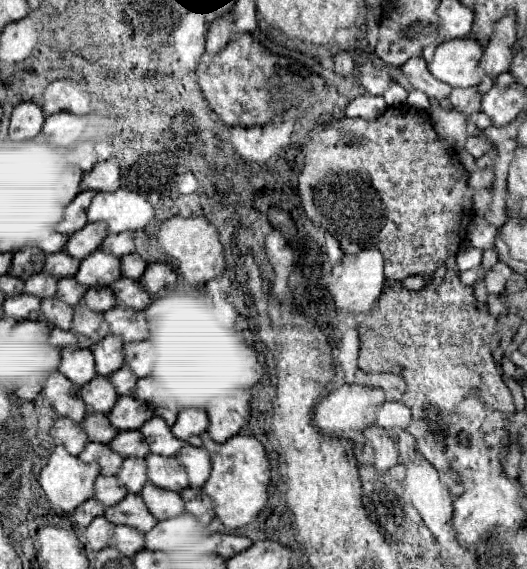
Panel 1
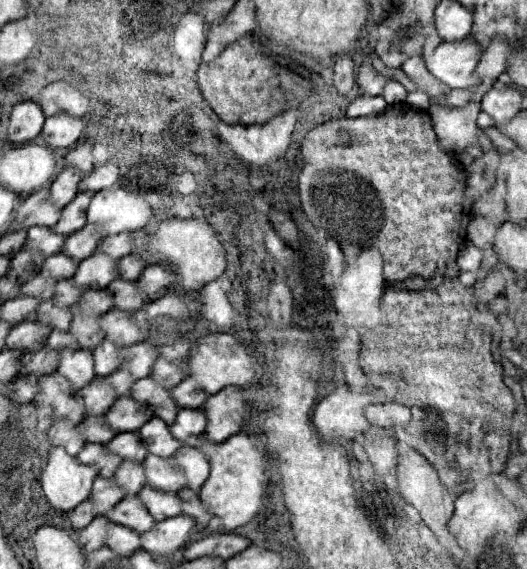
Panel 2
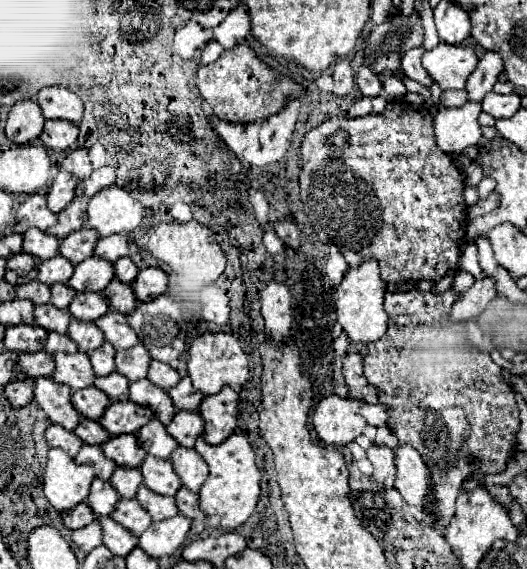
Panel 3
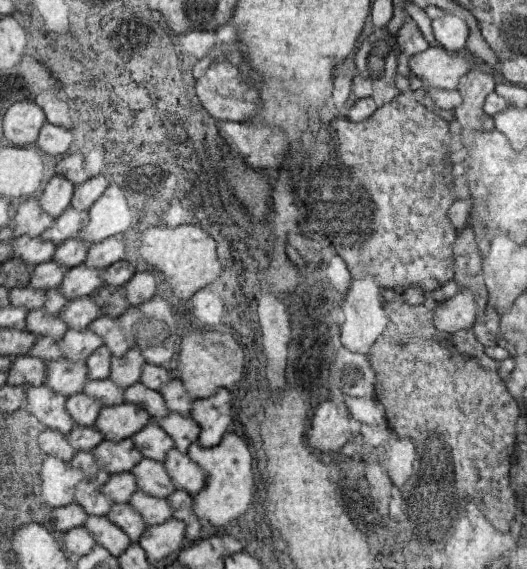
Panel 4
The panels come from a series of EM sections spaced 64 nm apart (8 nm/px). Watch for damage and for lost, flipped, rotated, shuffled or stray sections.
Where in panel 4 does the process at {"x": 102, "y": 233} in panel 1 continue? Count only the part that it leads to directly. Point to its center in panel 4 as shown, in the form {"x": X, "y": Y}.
{"x": 71, "y": 254}

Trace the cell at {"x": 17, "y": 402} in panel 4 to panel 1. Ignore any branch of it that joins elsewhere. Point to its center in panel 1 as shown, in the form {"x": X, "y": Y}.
{"x": 30, "y": 385}

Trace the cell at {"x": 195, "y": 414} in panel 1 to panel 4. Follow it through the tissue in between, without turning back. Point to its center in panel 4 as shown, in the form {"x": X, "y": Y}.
{"x": 183, "y": 431}

